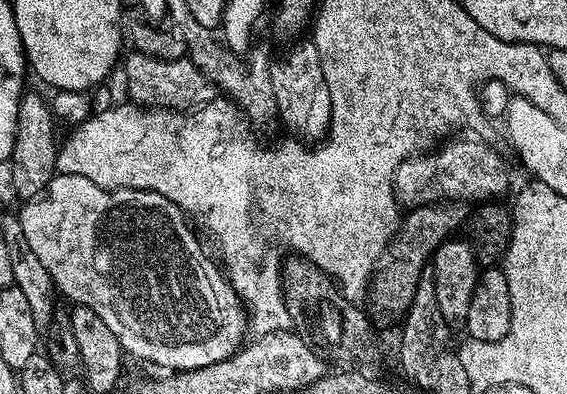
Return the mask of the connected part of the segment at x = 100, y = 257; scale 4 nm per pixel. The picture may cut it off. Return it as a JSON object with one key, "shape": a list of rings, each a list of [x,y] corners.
{"shape":[[[58,174],[37,199],[24,201],[20,207],[23,235],[27,237],[31,250],[39,257],[39,262],[47,266],[47,274],[51,274],[56,291],[60,295],[62,292],[67,299],[73,300],[69,302],[74,305],[86,304],[88,308],[95,310],[95,314],[99,314],[99,318],[107,322],[107,330],[111,330],[111,334],[115,334],[115,338],[121,340],[121,347],[128,355],[130,352],[131,355],[138,356],[149,364],[158,364],[161,370],[190,372],[196,368],[228,360],[237,351],[235,340],[241,340],[239,330],[247,330],[247,309],[230,284],[228,275],[219,267],[218,261],[216,259],[213,261],[205,253],[204,246],[197,241],[196,234],[189,229],[190,221],[185,213],[178,204],[163,198],[163,194],[145,192],[142,189],[100,188],[95,186],[95,182],[91,182],[91,178],[83,178],[79,174]]]}

